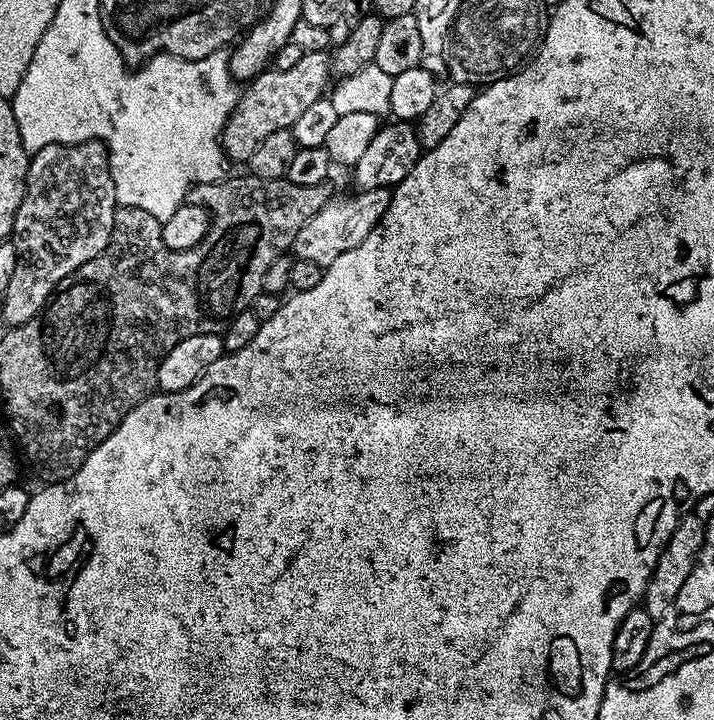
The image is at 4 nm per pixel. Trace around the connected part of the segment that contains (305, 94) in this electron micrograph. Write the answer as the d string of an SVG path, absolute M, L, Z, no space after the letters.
M327 51L306 52L302 59L294 66L289 66L287 70L278 70L269 67L263 72L259 72L255 78L247 81L248 89L239 93L234 110L224 127L224 133L221 136L221 143L224 146L225 157L229 161L240 160L246 162L254 150L269 134L274 134L274 130L291 130L294 121L300 117L314 102L318 102L324 95L324 87L328 84L328 76L333 73L332 61Z

